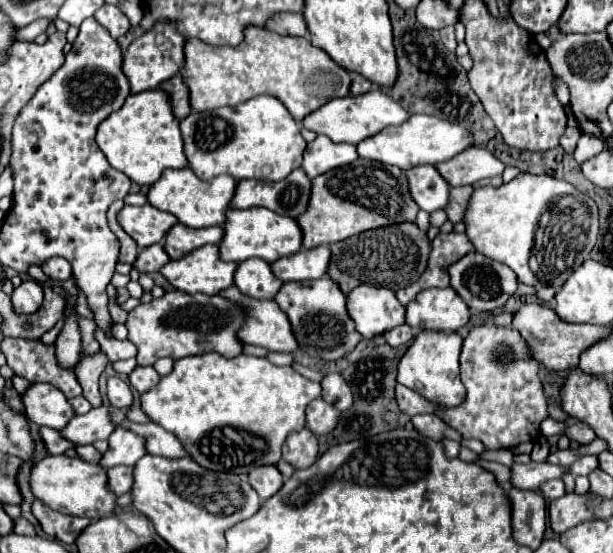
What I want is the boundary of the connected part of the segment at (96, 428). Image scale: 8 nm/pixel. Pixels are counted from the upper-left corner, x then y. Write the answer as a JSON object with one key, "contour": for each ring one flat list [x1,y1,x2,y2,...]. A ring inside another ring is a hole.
{"contour":[[104,372,100,377,100,393,103,398,102,406,98,409,90,409,86,415,76,415,66,429,62,429,62,437,66,437,68,441,76,443,76,445,86,445,86,443,94,443,98,439,108,439,110,433,114,431,114,421,110,417,110,402,107,398,106,384,108,376]]}

